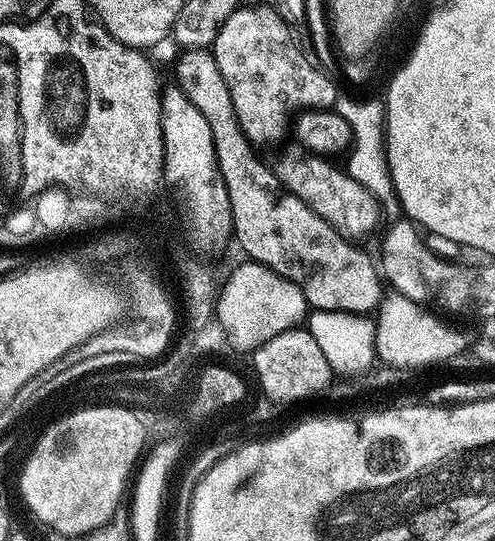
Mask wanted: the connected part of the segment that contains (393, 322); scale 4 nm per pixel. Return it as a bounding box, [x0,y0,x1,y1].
[374,296,466,371]

